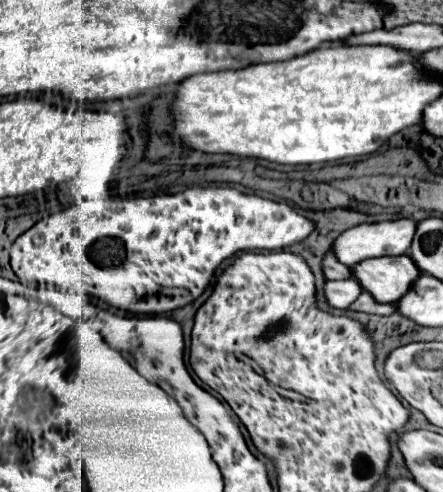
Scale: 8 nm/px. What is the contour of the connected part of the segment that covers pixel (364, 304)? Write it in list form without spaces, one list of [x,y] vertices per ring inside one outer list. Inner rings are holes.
[[[362,292],[356,300],[356,304],[352,304],[348,310],[366,312],[366,314],[394,314],[396,306],[394,304],[376,304],[372,300],[372,296],[368,296],[368,292]]]

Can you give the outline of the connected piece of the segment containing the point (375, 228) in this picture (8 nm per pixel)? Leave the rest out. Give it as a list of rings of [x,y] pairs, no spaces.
[[[408,218],[400,220],[388,220],[388,222],[372,222],[372,224],[358,224],[354,228],[344,230],[332,244],[332,252],[336,260],[340,260],[346,266],[358,264],[360,260],[376,258],[376,256],[400,256],[408,252],[408,244],[412,242],[412,236],[416,232],[416,222]]]

